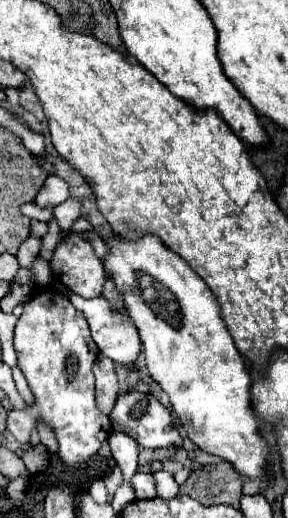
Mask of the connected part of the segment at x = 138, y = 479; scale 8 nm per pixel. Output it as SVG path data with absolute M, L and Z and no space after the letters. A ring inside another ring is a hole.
M136 472L132 476L132 486L134 486L134 494L136 494L138 500L154 498L156 496L156 484L154 484L154 476L152 474Z

